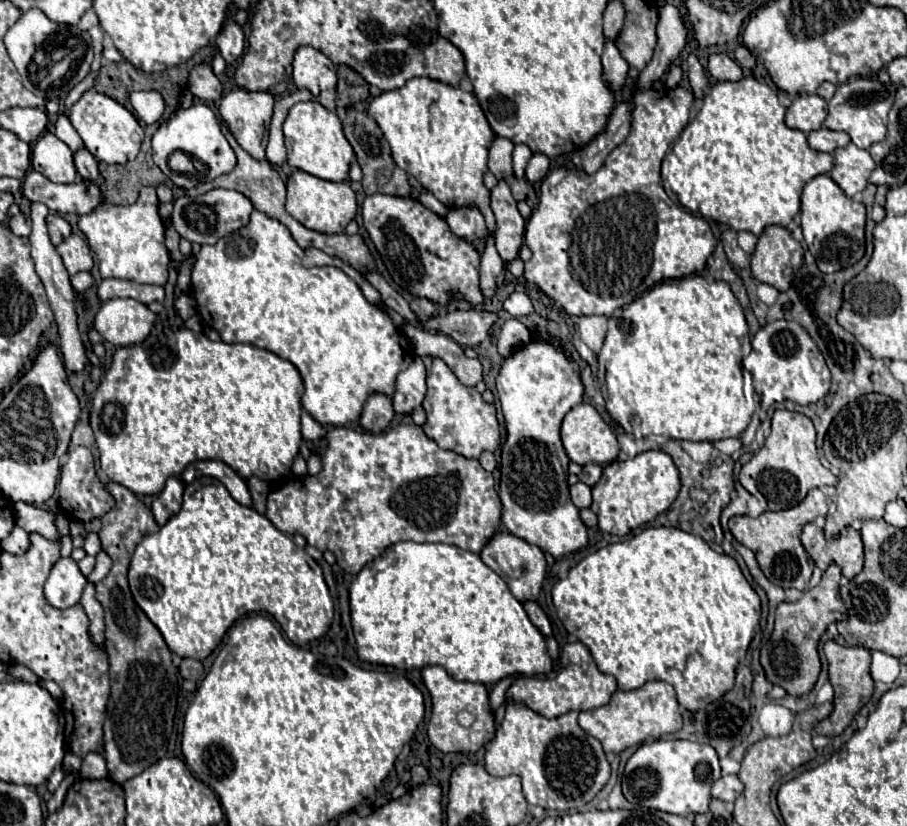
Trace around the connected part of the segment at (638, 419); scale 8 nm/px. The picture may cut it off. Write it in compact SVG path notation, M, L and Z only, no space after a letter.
M691 275L691 277L681 277L681 279L657 283L647 293L643 293L639 299L635 299L631 305L623 307L619 313L609 317L607 337L605 337L605 343L603 343L601 351L597 353L599 373L601 373L601 391L603 391L603 397L605 397L605 407L607 407L609 415L627 433L635 435L637 439L639 437L649 437L649 435L665 435L665 437L675 439L675 441L687 439L687 441L709 441L709 443L715 443L719 439L737 437L737 435L741 435L747 429L747 425L751 421L751 415L754 414L757 407L752 375L741 367L743 355L749 354L751 349L749 327L747 327L745 313L741 309L739 301L737 301L737 297L733 295L729 283L711 281L711 279L701 277L701 275Z

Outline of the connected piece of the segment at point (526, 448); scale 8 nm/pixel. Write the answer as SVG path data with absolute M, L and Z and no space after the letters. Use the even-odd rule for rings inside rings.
M533 337L503 361L495 387L507 429L499 483L503 527L553 557L575 553L587 545L587 527L569 495L569 457L559 429L567 411L583 401L585 389L579 365L549 341ZM519 487L527 487L521 497Z

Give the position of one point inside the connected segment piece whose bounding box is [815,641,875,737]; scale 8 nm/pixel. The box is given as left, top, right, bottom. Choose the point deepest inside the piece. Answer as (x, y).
(848, 666)

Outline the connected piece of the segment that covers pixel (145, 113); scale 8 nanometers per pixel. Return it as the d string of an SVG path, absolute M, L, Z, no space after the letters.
M139 91L139 93L131 93L131 103L135 107L135 111L139 113L139 117L151 125L155 123L163 109L165 109L165 103L161 99L161 95L157 91Z

